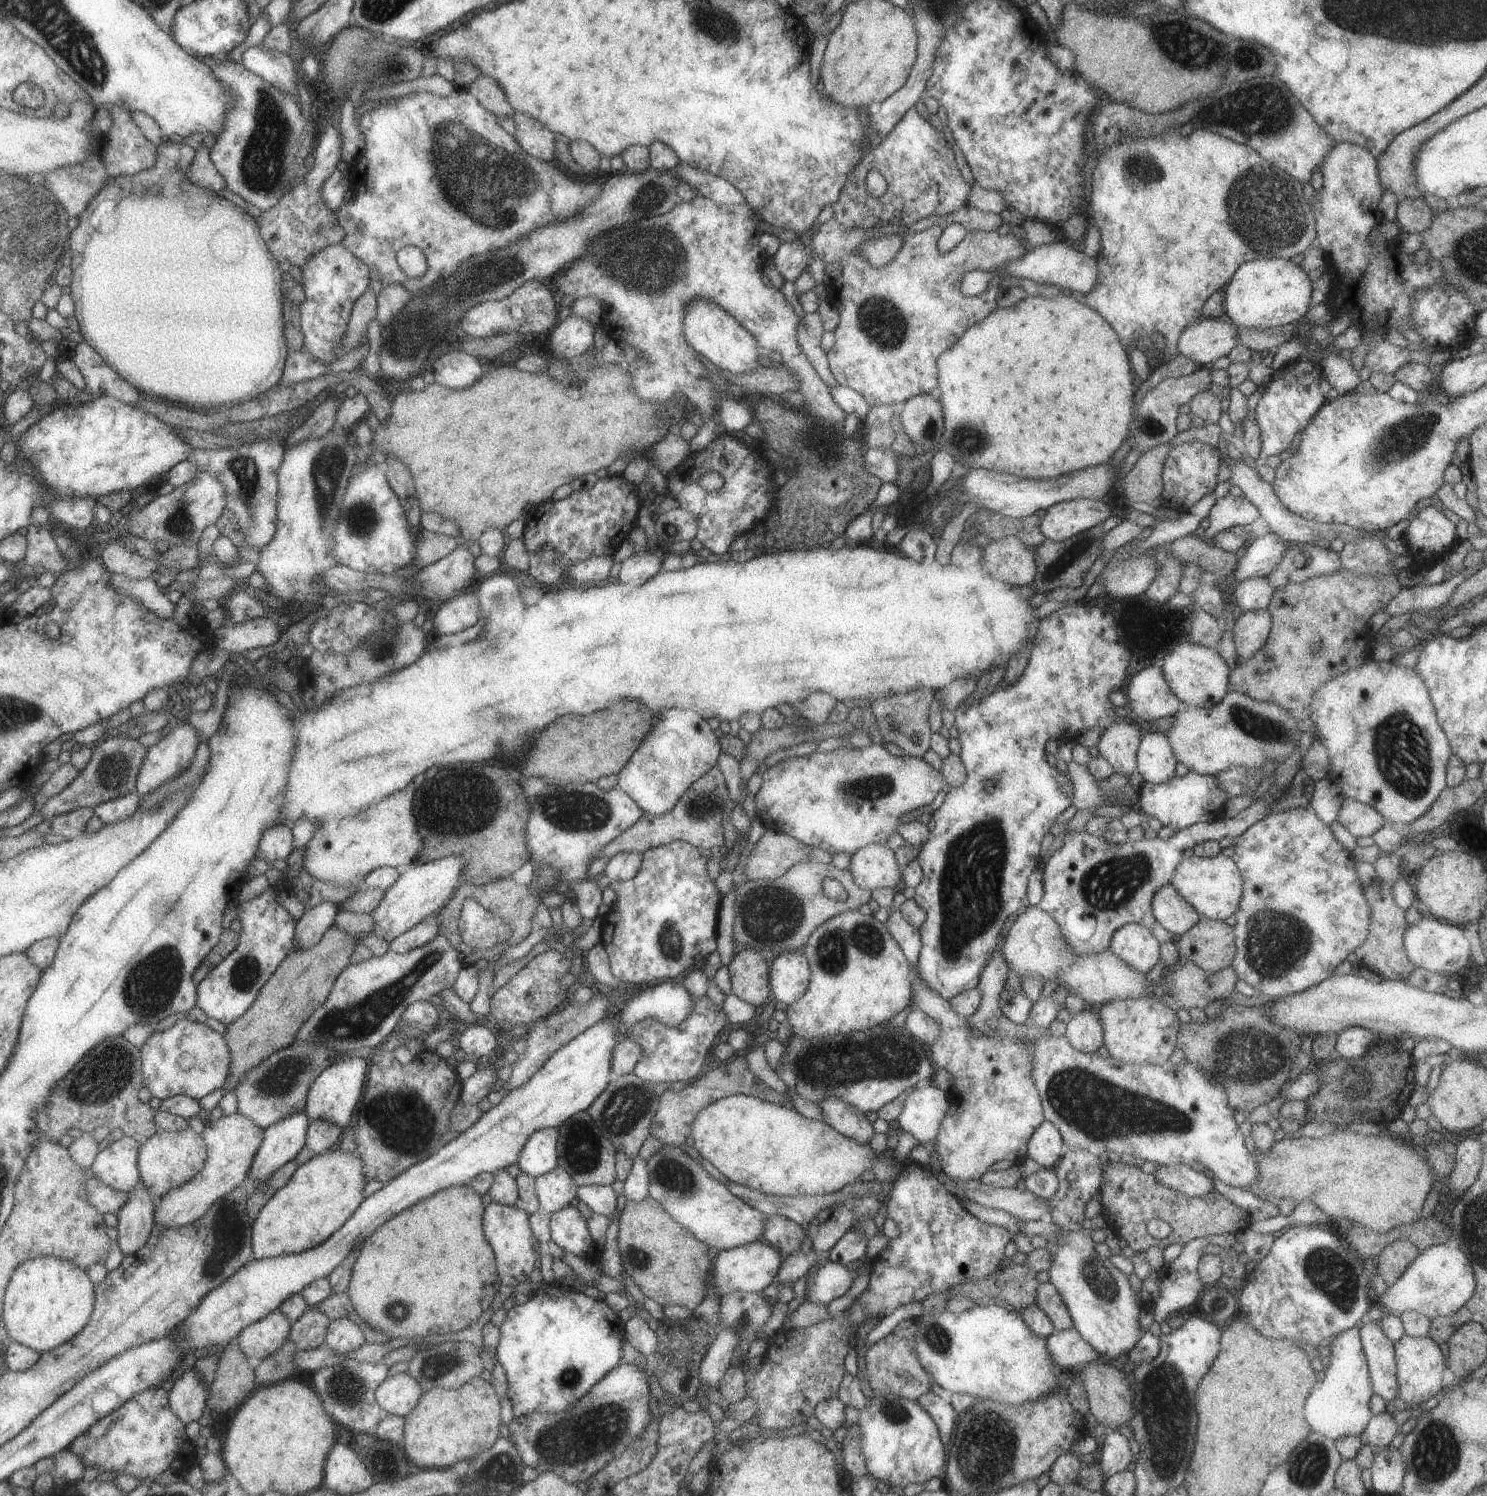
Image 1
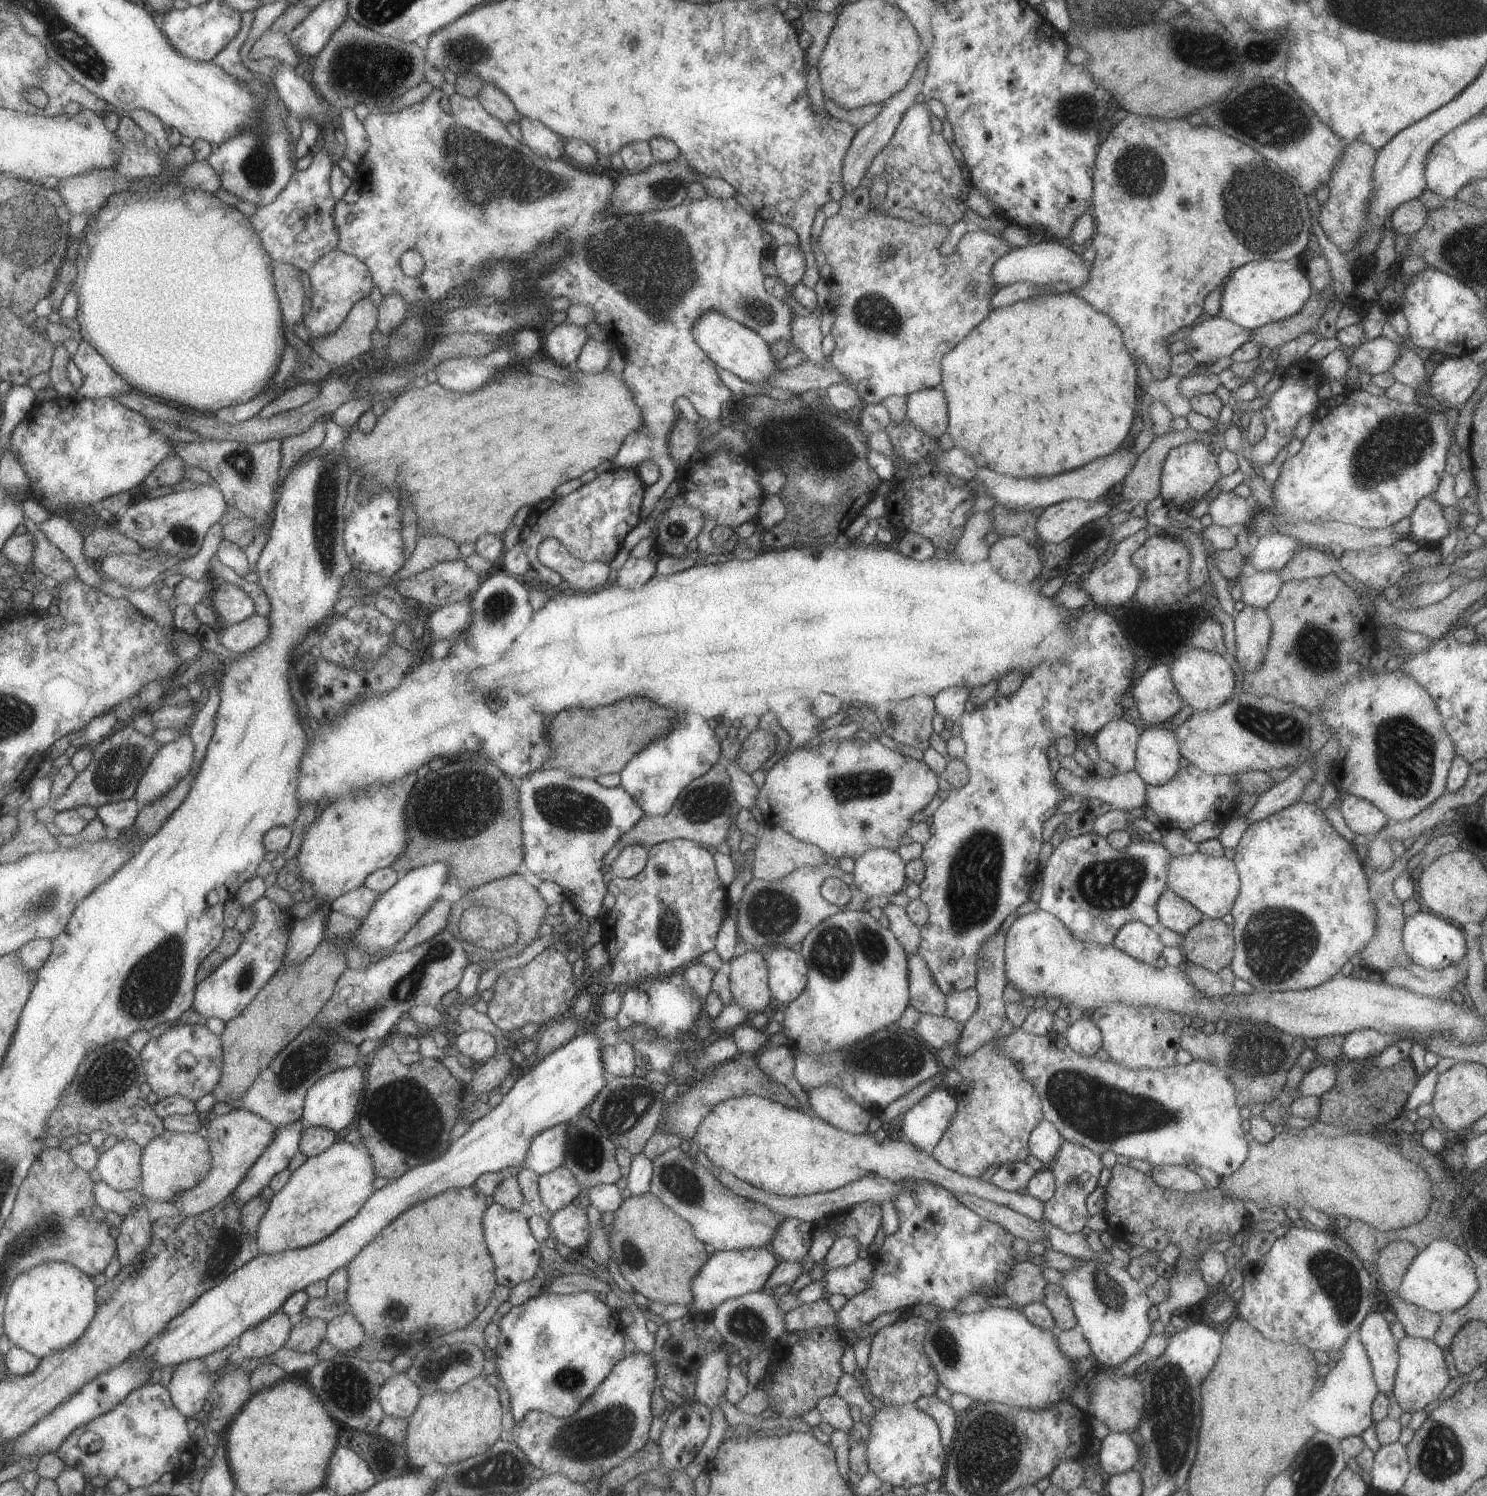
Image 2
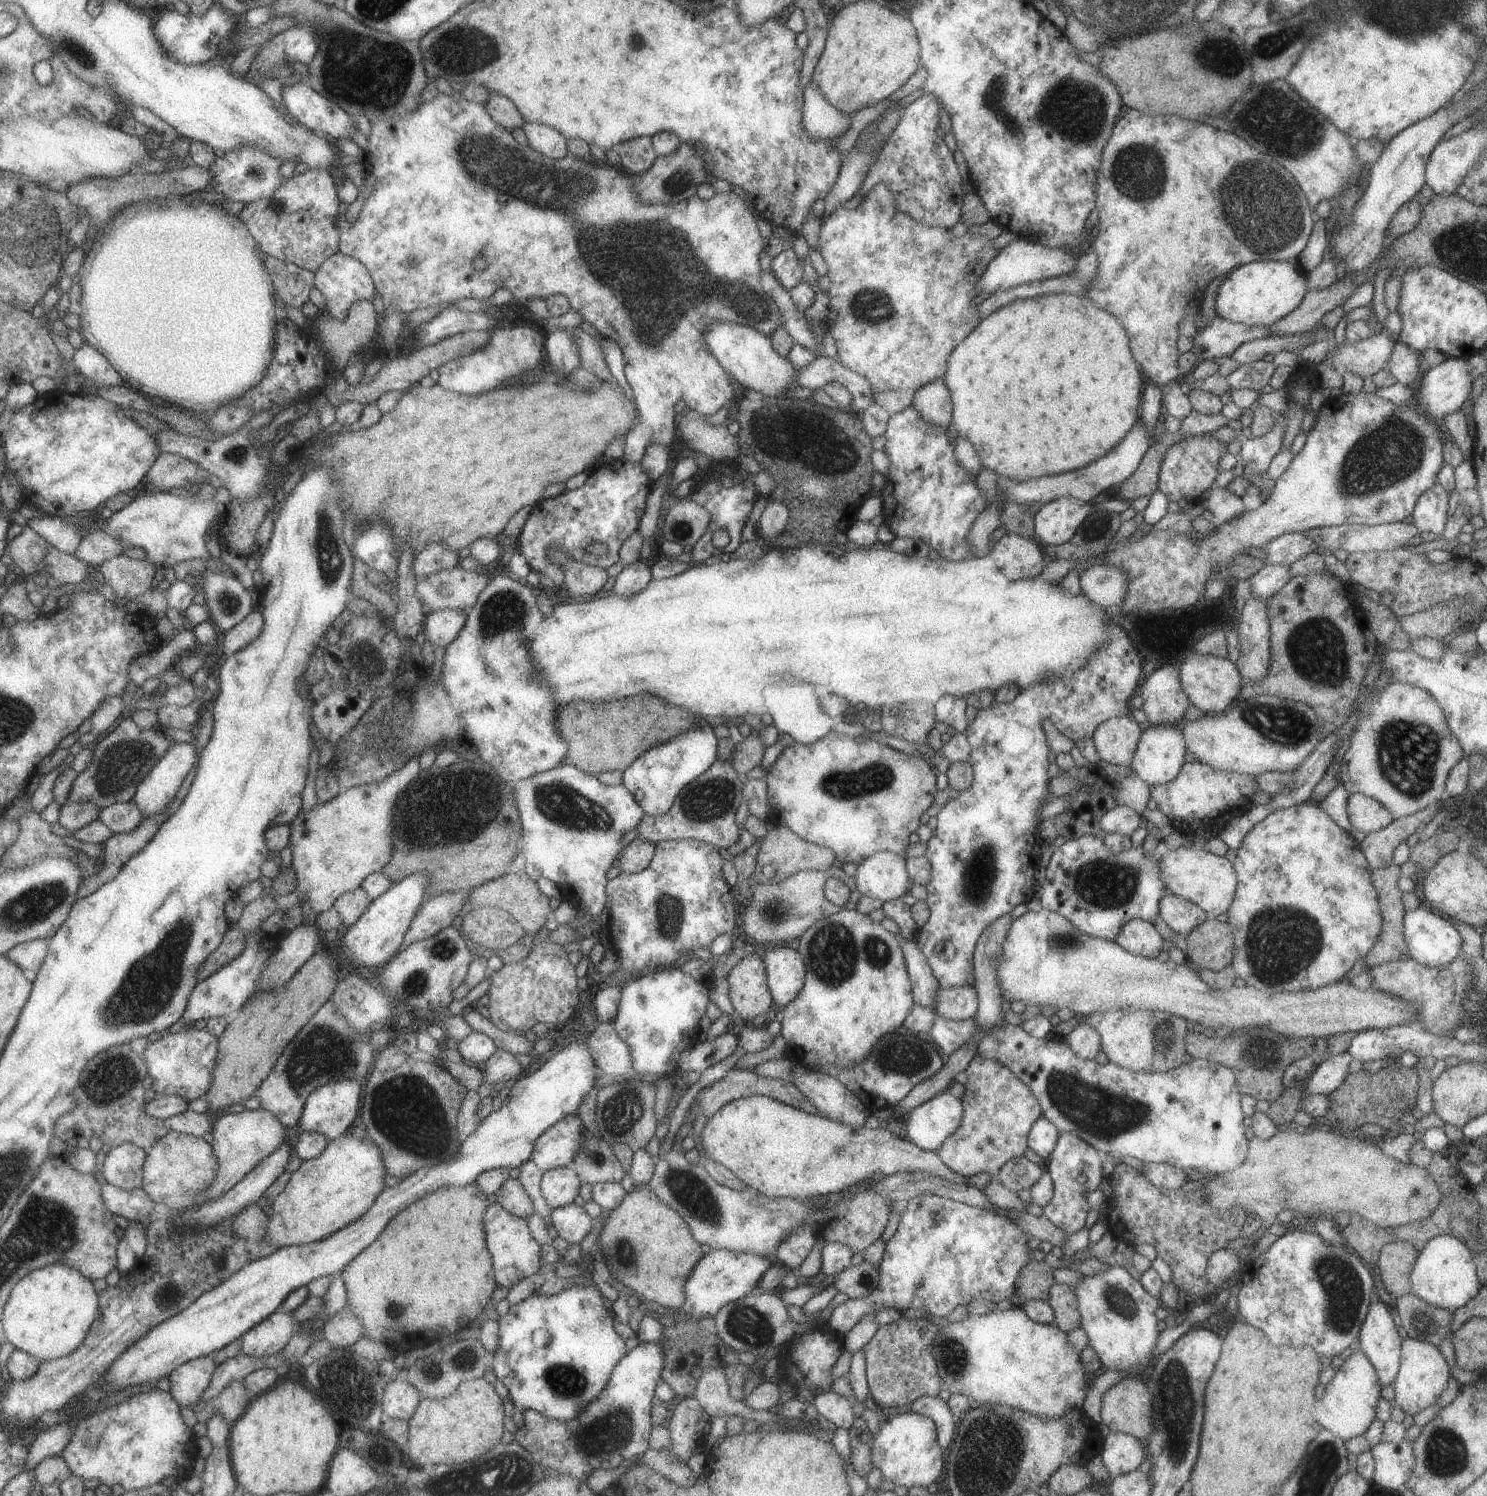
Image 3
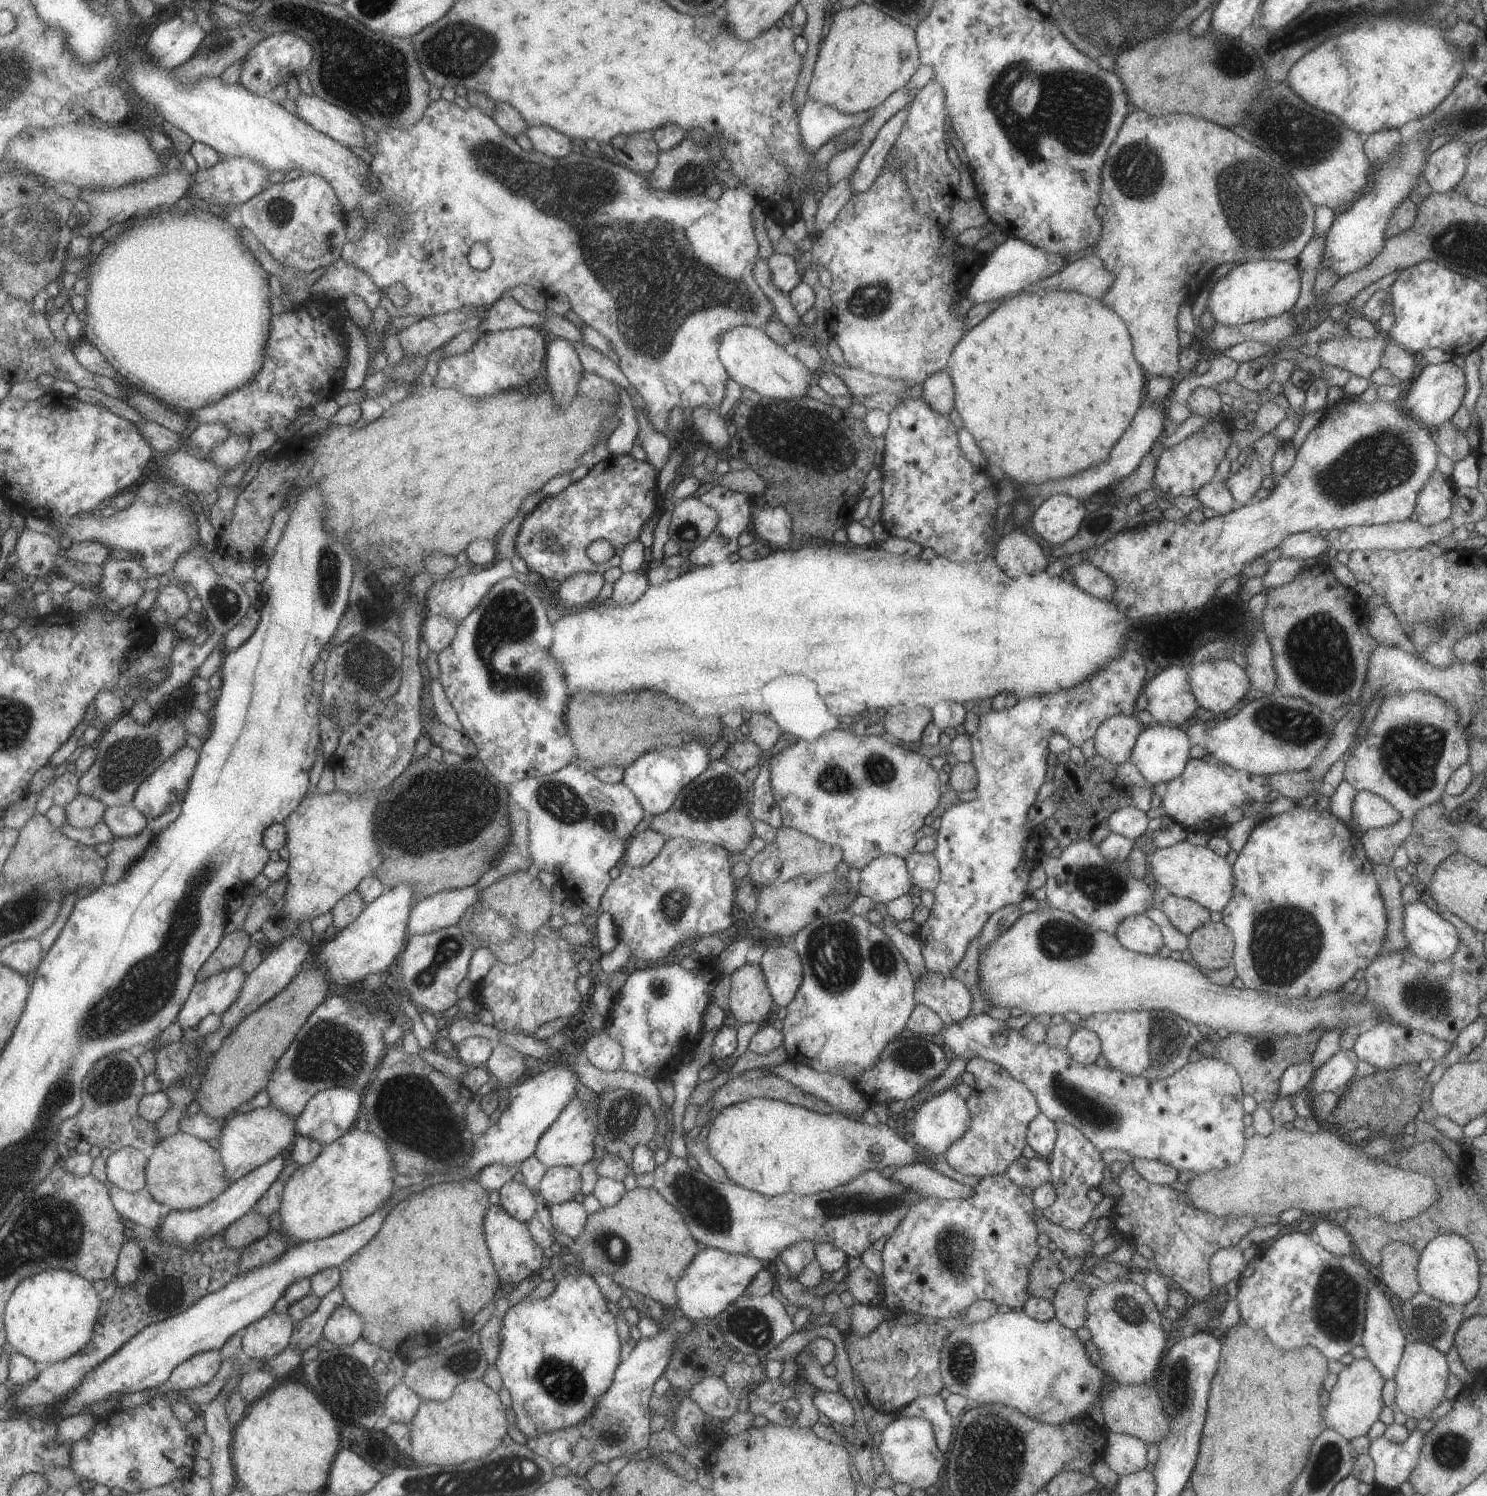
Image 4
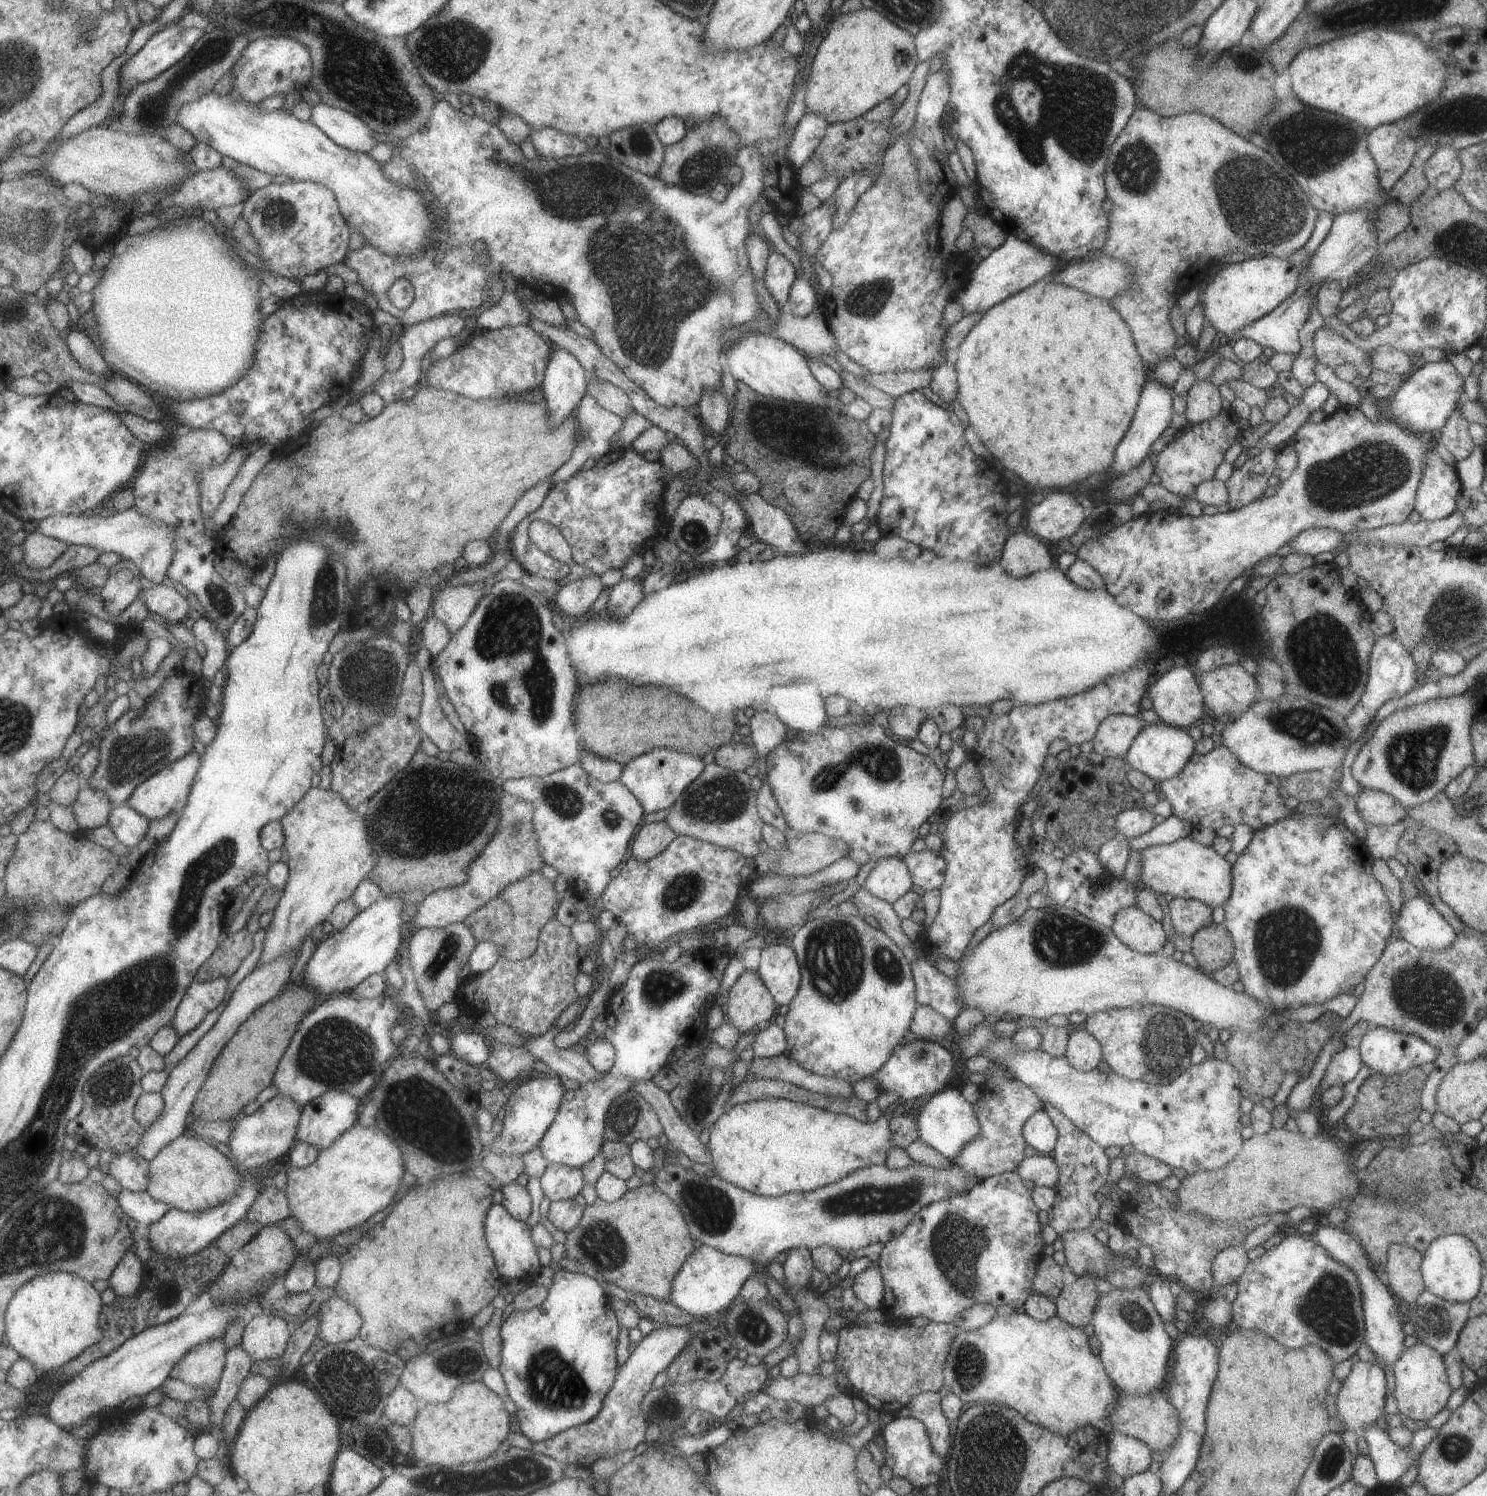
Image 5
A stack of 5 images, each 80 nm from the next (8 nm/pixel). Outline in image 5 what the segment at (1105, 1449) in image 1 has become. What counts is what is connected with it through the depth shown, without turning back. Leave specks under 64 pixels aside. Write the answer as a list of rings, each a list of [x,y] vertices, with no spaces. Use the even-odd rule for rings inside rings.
[[[1116,1431],[1108,1436],[1106,1460],[1111,1471],[1122,1479],[1143,1473],[1151,1464],[1151,1450],[1139,1440]]]

